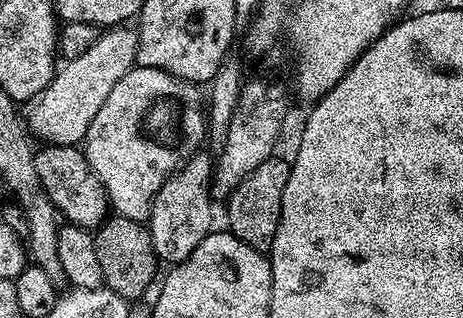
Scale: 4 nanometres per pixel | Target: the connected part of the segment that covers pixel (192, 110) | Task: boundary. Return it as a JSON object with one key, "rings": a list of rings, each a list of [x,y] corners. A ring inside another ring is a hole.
{"rings":[[[137,65],[121,78],[111,93],[107,93],[107,101],[103,101],[99,113],[95,113],[95,121],[91,121],[91,129],[87,129],[83,140],[85,160],[101,180],[126,179],[129,182],[129,218],[148,220],[159,189],[181,164],[198,154],[200,147],[197,146],[206,142],[207,103],[201,91],[198,84],[188,83],[186,79],[177,79],[154,67]]]}

